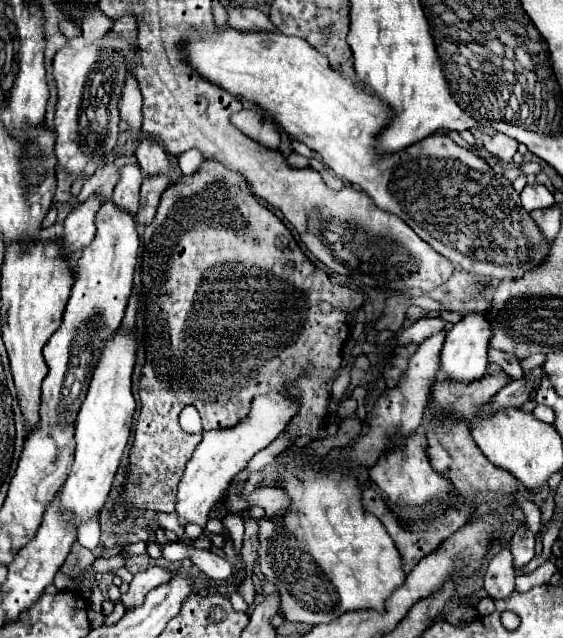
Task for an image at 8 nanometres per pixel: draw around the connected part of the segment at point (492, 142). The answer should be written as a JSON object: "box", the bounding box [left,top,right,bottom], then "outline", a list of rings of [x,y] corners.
{"box":[483,133,519,163],"outline":[[[497,133],[497,135],[493,135],[493,137],[485,135],[485,137],[483,137],[483,147],[485,147],[495,159],[499,159],[501,163],[509,163],[509,161],[513,159],[519,143],[517,143],[515,139],[511,139],[511,137],[503,135],[503,133]]]}

